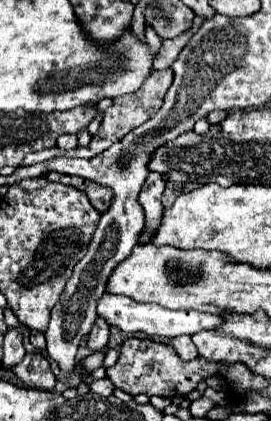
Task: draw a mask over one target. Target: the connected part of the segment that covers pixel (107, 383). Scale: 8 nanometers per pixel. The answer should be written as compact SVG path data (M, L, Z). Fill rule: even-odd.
M103 377L103 379L97 379L97 381L89 383L89 389L91 389L93 393L97 393L97 395L107 397L107 395L111 395L111 393L113 393L115 385L111 383L111 379L109 379L109 377Z

